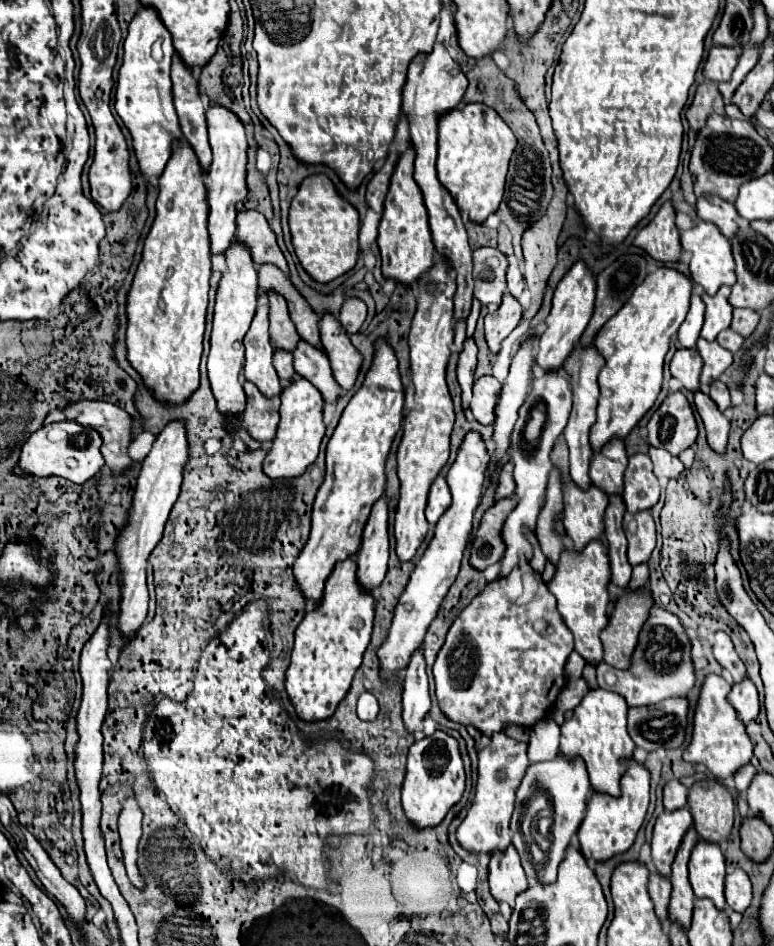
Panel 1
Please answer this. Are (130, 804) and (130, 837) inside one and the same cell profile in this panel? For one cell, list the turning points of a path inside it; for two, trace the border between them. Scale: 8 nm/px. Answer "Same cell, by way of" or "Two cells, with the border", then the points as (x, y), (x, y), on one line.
Same cell, by way of (130, 821)

